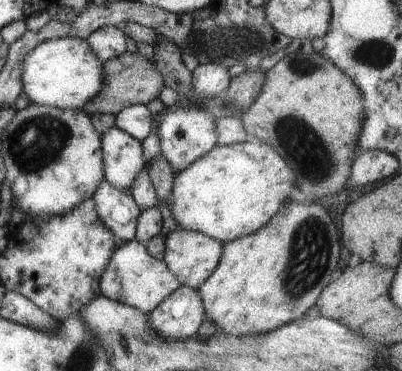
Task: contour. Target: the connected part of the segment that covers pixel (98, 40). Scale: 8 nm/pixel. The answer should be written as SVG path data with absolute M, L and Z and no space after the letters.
M118 26L100 27L87 37L87 41L103 62L126 52L126 34Z

